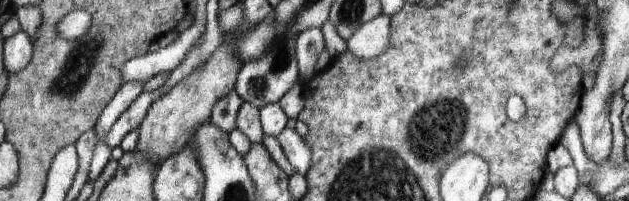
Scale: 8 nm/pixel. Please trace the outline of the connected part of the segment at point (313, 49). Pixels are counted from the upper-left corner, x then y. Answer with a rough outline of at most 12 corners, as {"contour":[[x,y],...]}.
{"contour":[[322,27],[303,30],[296,40],[295,60],[304,85],[315,74],[325,43]]}

